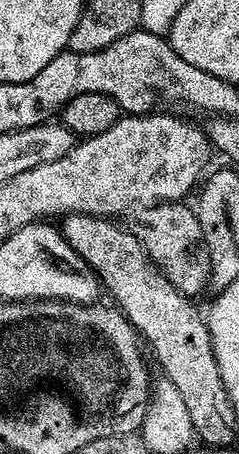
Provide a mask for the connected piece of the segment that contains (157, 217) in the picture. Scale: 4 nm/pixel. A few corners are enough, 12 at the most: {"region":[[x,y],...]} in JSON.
{"region":[[184,202],[147,209],[135,234],[149,258],[193,294],[209,283],[195,211]]}

